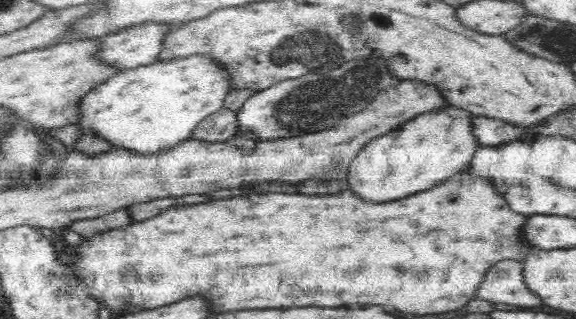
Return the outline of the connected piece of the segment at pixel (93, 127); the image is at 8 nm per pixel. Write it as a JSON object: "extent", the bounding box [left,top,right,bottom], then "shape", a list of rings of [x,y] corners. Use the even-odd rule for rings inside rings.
{"extent":[74,56,227,156],"shape":[[[190,56],[166,64],[152,62],[134,70],[117,71],[102,84],[97,84],[90,92],[78,100],[78,113],[75,114],[74,126],[79,138],[93,136],[105,140],[113,148],[125,150],[138,156],[152,156],[172,150],[180,142],[190,139],[194,129],[208,115],[219,112],[224,106],[227,92],[225,74],[205,56]]]}

